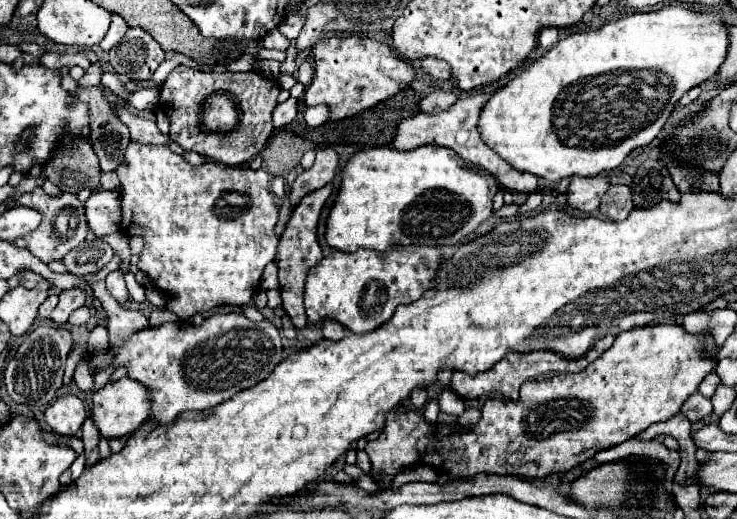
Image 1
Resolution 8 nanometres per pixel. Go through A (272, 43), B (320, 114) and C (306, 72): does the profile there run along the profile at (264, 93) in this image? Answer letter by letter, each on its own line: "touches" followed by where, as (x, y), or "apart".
A: apart
B: apart
C: apart

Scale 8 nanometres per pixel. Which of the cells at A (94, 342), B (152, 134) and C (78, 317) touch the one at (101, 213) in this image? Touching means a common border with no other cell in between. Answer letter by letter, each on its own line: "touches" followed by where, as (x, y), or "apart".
A: apart
B: apart
C: apart

